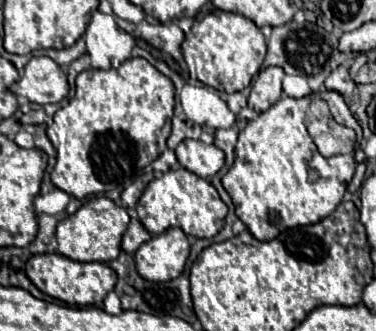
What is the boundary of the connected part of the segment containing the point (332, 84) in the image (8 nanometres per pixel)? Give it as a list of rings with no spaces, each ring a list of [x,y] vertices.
[[[341,66],[341,68],[333,70],[333,72],[327,76],[327,80],[325,80],[325,88],[327,88],[327,90],[335,90],[335,92],[339,92],[339,94],[347,100],[347,98],[351,98],[353,90],[355,90],[355,82],[349,78],[347,68]]]

